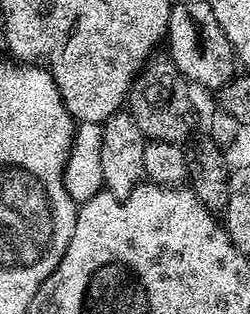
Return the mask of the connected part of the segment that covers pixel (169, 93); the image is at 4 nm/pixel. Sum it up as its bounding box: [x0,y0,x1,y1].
[127,56,197,143]

